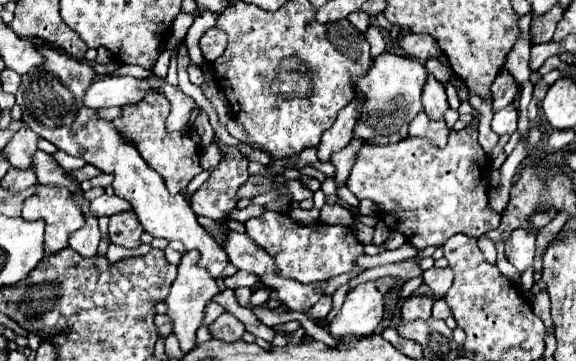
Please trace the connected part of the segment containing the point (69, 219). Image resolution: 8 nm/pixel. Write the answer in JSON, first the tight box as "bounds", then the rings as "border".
{"bounds":[23,184,85,254],"border":[[[37,184],[37,192],[23,202],[25,220],[45,220],[45,250],[57,254],[67,246],[71,232],[85,224],[83,210],[75,204],[75,194],[69,188],[51,188]]]}

